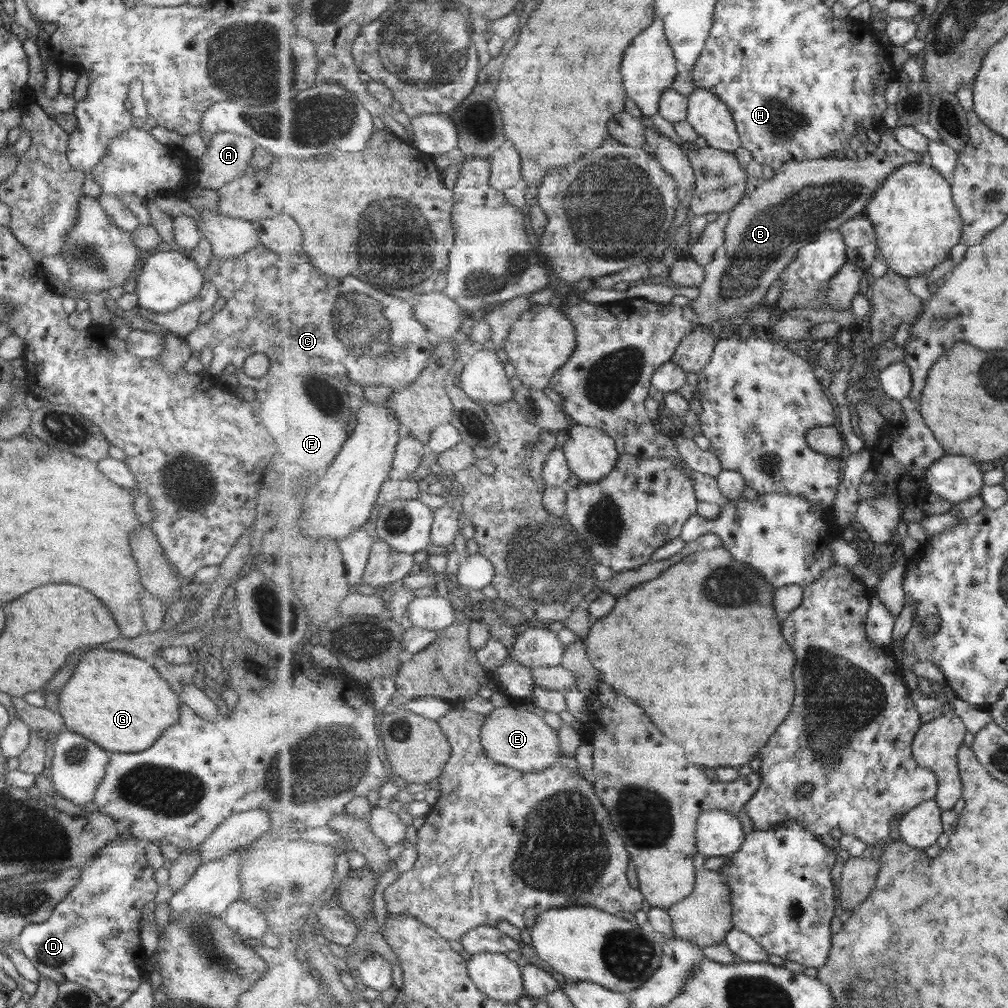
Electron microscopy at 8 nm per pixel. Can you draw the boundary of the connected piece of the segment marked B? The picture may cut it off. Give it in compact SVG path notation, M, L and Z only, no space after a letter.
M882 126L879 131L880 145L864 160L839 160L832 156L829 159L794 161L774 173L768 181L747 174L747 190L739 204L730 212L725 229L725 242L715 252L713 262L705 265L706 277L699 288L699 295L689 302L699 315L702 326L717 329L724 322L741 321L743 316L751 311L753 304L762 303L771 284L798 258L798 253L804 245L813 240L819 232L835 230L857 214L865 213L871 196L877 193L895 170L903 165L924 162L919 158L919 154L896 144L892 130Z

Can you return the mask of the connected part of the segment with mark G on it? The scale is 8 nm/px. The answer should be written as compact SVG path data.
M89 650L77 662L69 682L58 692L58 710L63 721L63 728L85 736L86 740L93 742L99 749L107 753L135 753L135 750L147 750L151 742L163 734L167 726L178 722L178 695L169 690L167 682L159 678L159 674L147 664L148 660L131 658L111 650Z

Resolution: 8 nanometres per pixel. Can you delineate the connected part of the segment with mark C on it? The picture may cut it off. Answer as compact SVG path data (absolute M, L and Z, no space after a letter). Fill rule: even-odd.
M261 244L254 246L252 249L253 250L249 250L249 252L245 252L245 254L241 254L241 256L237 258L223 259L213 255L208 261L209 264L207 264L205 272L202 273L204 282L212 284L216 288L218 296L226 300L224 307L218 312L219 322L217 322L217 316L214 316L215 322L209 320L203 324L197 325L189 334L183 337L192 351L196 350L200 352L200 350L205 347L212 350L213 357L205 374L222 379L225 375L225 366L227 366L227 364L233 364L239 389L249 396L261 396L271 385L276 383L277 379L282 379L283 377L291 378L294 374L301 376L317 372L338 378L343 384L357 383L362 388L368 386L384 386L395 391L415 382L417 377L421 374L421 370L425 370L425 366L427 366L427 362L429 362L429 356L431 356L431 350L433 350L435 343L438 341L431 336L426 326L414 317L412 304L407 299L387 294L386 291L373 286L371 283L359 280L359 278L353 278L353 276L335 278L325 274L313 265L310 265L306 254L303 256L277 256ZM253 353L263 353L270 362L268 371L262 378L254 379L248 377L242 370L244 360Z

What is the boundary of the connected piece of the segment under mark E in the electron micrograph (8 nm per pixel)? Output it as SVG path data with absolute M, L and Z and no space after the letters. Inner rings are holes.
M519 706L497 707L483 723L480 735L486 754L505 766L522 771L542 771L554 765L561 757L559 732L553 730L537 710L521 710Z

